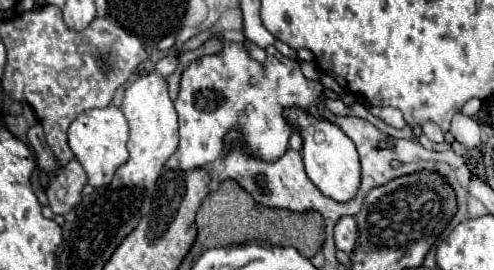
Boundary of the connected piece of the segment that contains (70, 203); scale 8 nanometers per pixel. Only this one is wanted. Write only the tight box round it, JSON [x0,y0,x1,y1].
[27,123,87,215]

